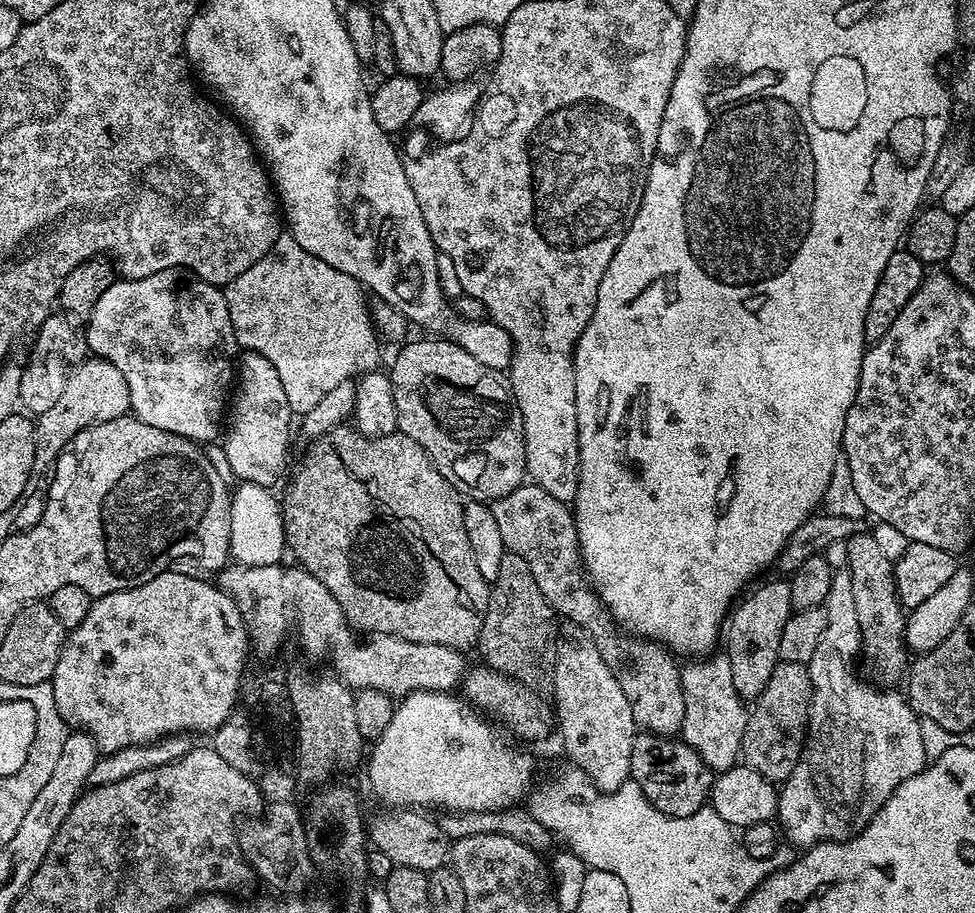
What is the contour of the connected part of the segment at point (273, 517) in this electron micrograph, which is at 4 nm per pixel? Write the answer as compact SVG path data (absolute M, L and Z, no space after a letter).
M243 482L235 485L230 499L230 556L235 563L246 566L270 566L279 564L286 556L286 541L284 539L284 514L279 499L272 497L273 493L267 488L257 484L245 484Z

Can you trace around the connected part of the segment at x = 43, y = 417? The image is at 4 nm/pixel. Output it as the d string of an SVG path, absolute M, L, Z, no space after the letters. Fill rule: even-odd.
M86 358L68 376L66 386L62 386L62 395L58 402L50 406L50 410L39 413L36 425L36 441L34 442L33 477L39 478L44 471L55 465L57 456L64 447L84 428L94 426L98 422L113 420L129 411L128 387L118 374L118 368L99 358Z

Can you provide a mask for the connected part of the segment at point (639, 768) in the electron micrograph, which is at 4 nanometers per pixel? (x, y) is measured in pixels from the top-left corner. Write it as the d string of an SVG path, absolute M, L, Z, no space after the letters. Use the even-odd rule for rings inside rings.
M652 732L637 735L634 750L630 750L630 770L632 771L631 779L636 781L636 785L642 790L642 794L646 794L648 801L667 816L694 814L698 809L709 803L712 795L714 772L711 768L708 768L703 758L680 738L655 736Z

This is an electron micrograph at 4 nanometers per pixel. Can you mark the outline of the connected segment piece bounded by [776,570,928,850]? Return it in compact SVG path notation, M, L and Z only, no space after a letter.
M847 570L833 571L830 594L824 599L822 607L826 610L826 630L818 642L818 650L814 650L814 658L810 658L807 662L808 673L812 682L812 705L808 715L808 734L802 754L798 758L798 766L794 766L794 770L788 775L788 779L783 781L776 801L776 816L778 817L779 827L782 829L787 843L789 840L790 843L797 844L800 850L807 850L812 845L822 844L826 840L852 840L855 838L872 821L874 814L878 810L882 810L886 798L890 798L890 794L894 794L894 790L898 790L898 786L903 780L914 778L914 774L921 772L926 767L926 761L928 760L926 750L922 746L921 719L908 704L907 699L901 693L899 696L896 690L885 690L867 679L864 681L856 677L856 668L852 663L855 662L856 656L858 660L861 655L862 634L858 626L858 610L854 607L854 586L850 586L850 574Z

